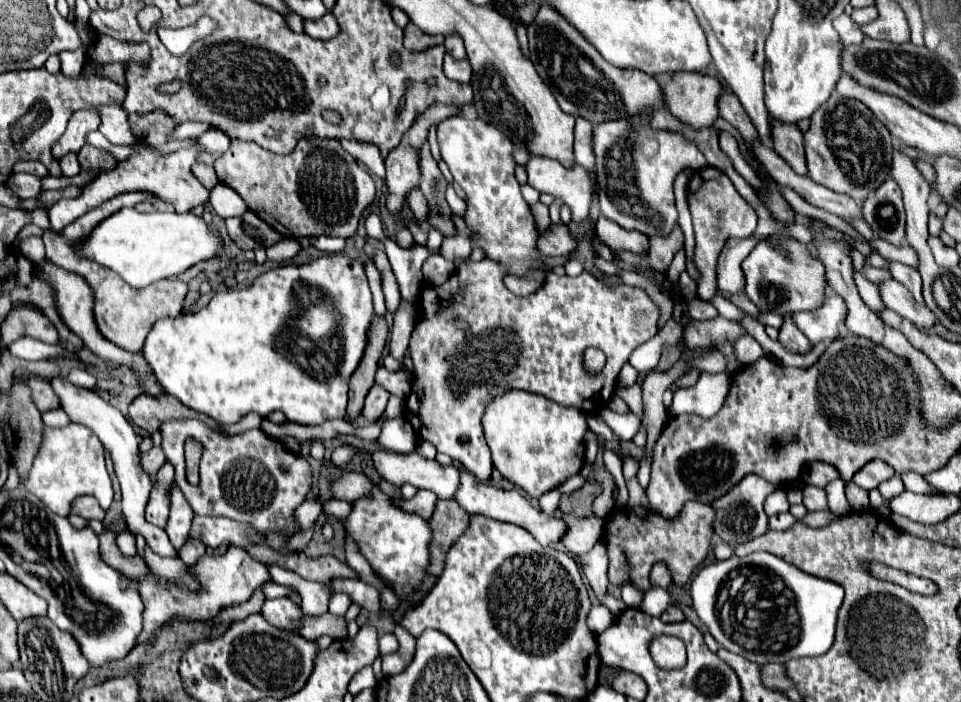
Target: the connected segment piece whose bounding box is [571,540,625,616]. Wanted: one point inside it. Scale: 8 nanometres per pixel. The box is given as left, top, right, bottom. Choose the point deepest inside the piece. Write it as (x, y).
(593, 564)

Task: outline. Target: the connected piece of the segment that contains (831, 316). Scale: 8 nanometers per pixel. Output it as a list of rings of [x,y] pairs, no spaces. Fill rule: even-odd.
[[[829,292],[829,298],[825,298],[821,308],[795,314],[793,322],[811,344],[831,342],[839,338],[839,324],[845,322],[845,302],[835,292]]]

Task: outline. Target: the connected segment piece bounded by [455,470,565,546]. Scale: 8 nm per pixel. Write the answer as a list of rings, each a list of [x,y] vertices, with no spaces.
[[[461,470],[459,474],[459,490],[455,492],[455,500],[459,502],[459,506],[463,506],[463,510],[469,510],[469,514],[481,514],[499,522],[509,522],[509,524],[517,524],[525,530],[529,530],[539,542],[541,546],[549,546],[553,542],[557,542],[563,532],[565,532],[565,524],[561,518],[555,516],[545,516],[535,504],[531,504],[527,498],[523,498],[517,490],[499,490],[493,488],[489,484],[479,482],[471,472]]]

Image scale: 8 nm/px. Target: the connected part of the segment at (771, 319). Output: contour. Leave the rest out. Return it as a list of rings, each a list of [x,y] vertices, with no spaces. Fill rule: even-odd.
[[[774,311],[762,312],[759,316],[751,316],[761,322],[763,325],[772,326],[776,329],[780,329],[783,324],[783,316],[775,313]]]

